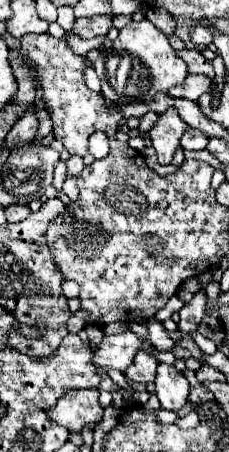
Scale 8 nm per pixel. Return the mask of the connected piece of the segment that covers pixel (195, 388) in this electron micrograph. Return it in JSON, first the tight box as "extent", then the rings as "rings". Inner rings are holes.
{"extent":[183,369,213,405],"rings":[[[185,369],[183,375],[187,377],[187,381],[189,381],[189,385],[191,385],[191,393],[189,393],[189,401],[191,401],[191,403],[197,405],[197,403],[203,403],[205,399],[213,399],[213,393],[211,393],[207,387],[203,387],[203,383],[197,381],[195,371]]]}

